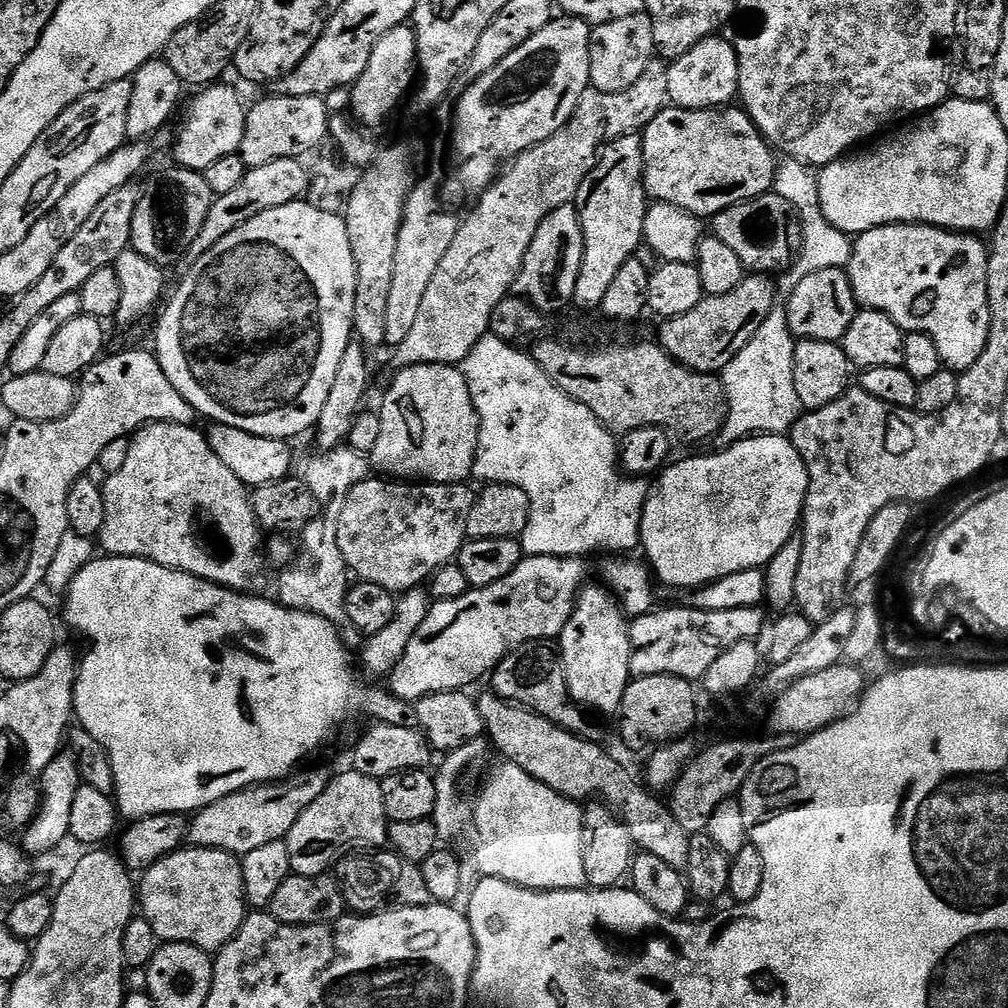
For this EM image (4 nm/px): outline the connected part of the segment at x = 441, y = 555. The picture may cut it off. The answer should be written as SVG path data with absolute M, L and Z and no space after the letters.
M369 478L358 482L358 486L354 486L350 490L350 494L346 498L344 504L339 505L336 516L336 528L334 527L334 539L338 550L342 550L342 564L345 569L356 575L357 581L373 584L374 586L382 586L382 590L393 594L403 594L419 589L423 582L431 581L431 578L437 570L444 564L453 563L460 555L460 548L465 540L468 539L468 531L466 530L466 522L470 518L470 510L474 499L473 489L468 489L467 483L462 484L429 484L427 482L393 482L388 478Z

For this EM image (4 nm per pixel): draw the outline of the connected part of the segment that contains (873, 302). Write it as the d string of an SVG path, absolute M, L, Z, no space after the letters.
M887 224L855 237L846 271L857 305L885 312L906 334L926 334L934 346L938 346L941 365L963 374L967 368L974 366L974 362L978 362L978 358L982 358L986 338L990 338L987 265L988 250L979 235L949 232L947 228L933 228L930 224Z

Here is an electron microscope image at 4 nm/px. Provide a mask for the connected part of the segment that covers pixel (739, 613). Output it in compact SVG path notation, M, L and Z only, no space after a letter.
M657 607L644 616L635 617L629 623L628 633L632 643L630 666L632 676L677 676L683 680L699 681L714 666L714 662L730 646L747 640L759 641L765 635L763 607L742 610L698 610Z

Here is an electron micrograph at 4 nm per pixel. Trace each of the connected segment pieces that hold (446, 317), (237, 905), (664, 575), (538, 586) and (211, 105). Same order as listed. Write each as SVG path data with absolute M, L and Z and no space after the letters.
M657 66L650 67L627 92L589 90L582 94L565 128L511 161L478 197L480 205L459 221L446 258L442 258L434 278L430 278L414 327L406 342L395 349L397 365L463 365L476 343L489 335L494 306L513 291L526 250L538 226L542 226L542 218L558 210L558 206L572 204L605 145L619 136L639 133L666 107L667 100L668 77L663 67Z
M184 846L159 860L141 880L138 908L161 941L219 950L244 925L246 901L240 860L228 852Z
M787 435L783 436L749 436L747 440L739 440L737 444L729 444L719 449L721 452L712 452L709 456L692 456L689 460L680 460L669 463L659 473L660 481L654 484L649 491L648 501L642 514L640 523L640 548L645 552L647 563L654 573L655 579L661 585L668 588L684 588L683 590L695 590L704 587L705 584L713 584L715 580L726 578L726 574L738 574L738 570L750 570L751 568L764 568L797 535L802 524L804 503L808 493L808 471L806 462L802 462L802 454L792 444Z
M524 556L520 565L510 574L506 574L506 578L502 578L498 582L494 582L485 588L472 588L466 594L462 594L462 598L454 598L453 600L438 600L429 607L426 618L422 622L422 626L418 626L418 630L414 634L414 638L410 638L410 642L404 651L404 657L394 666L394 670L390 674L390 691L392 695L397 696L400 700L415 702L426 698L435 692L459 692L461 690L471 689L471 684L475 680L487 677L492 671L499 666L502 658L506 658L516 648L521 648L523 644L535 644L537 642L552 642L560 635L560 631L566 626L566 622L570 618L570 614L576 609L576 597L580 595L581 588L585 587L584 580L584 564L583 559L574 556Z
M217 82L211 85L210 92L216 96L204 96L192 104L192 109L184 116L176 136L174 132L174 143L171 145L172 152L176 155L175 163L181 168L188 168L191 172L205 172L210 165L218 162L218 158L226 158L239 153L242 146L242 134L246 130L246 104L243 104L236 96L231 96L232 88L225 82Z

